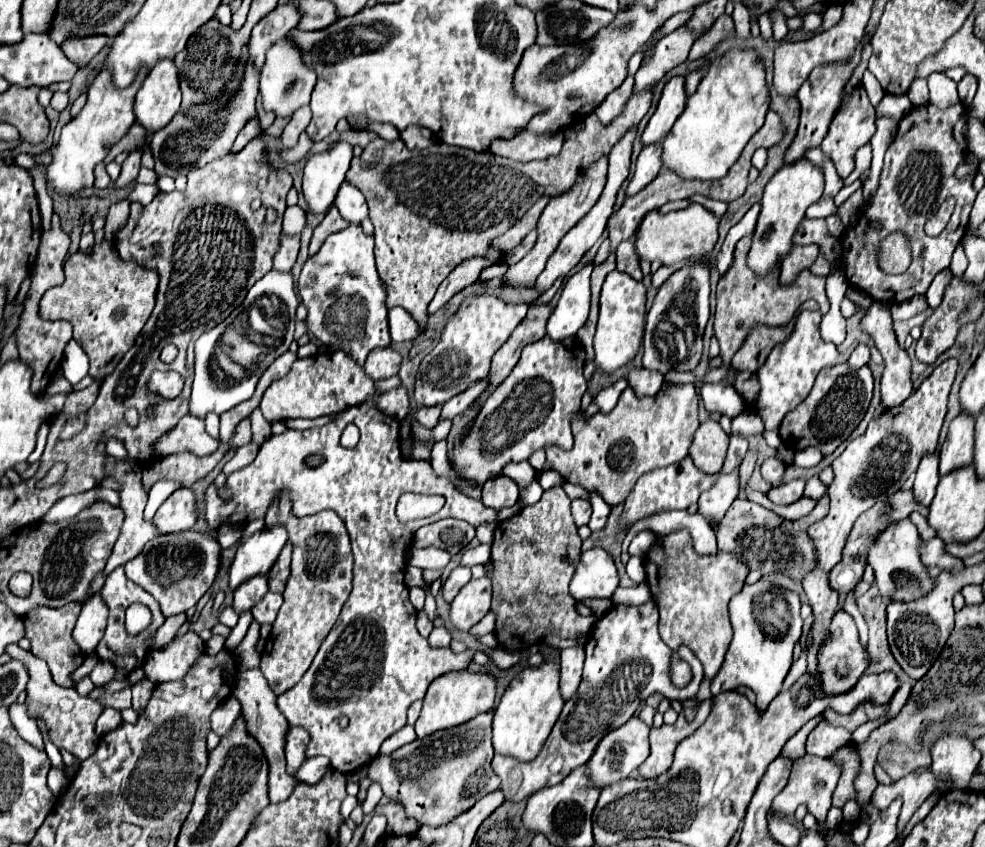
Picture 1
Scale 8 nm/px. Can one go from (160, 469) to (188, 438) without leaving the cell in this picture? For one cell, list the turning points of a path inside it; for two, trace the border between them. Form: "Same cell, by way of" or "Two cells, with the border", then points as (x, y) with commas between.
Two cells, with the border (154, 459), (163, 459), (164, 457), (183, 452), (192, 452), (197, 456), (203, 457), (217, 452), (220, 448), (220, 442)

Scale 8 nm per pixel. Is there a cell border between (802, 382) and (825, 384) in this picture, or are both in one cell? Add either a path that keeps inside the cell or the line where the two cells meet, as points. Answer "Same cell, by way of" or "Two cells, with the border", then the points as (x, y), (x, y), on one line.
Two cells, with the border (778, 429), (783, 418), (807, 399), (821, 370), (846, 363)

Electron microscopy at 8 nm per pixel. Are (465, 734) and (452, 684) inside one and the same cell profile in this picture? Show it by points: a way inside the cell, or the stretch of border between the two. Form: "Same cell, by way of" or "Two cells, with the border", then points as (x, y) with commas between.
Two cells, with the border (417, 738), (423, 739), (433, 735), (435, 732), (460, 726), (465, 724), (465, 722), (469, 722), (469, 720), (473, 720), (479, 714), (489, 712)

